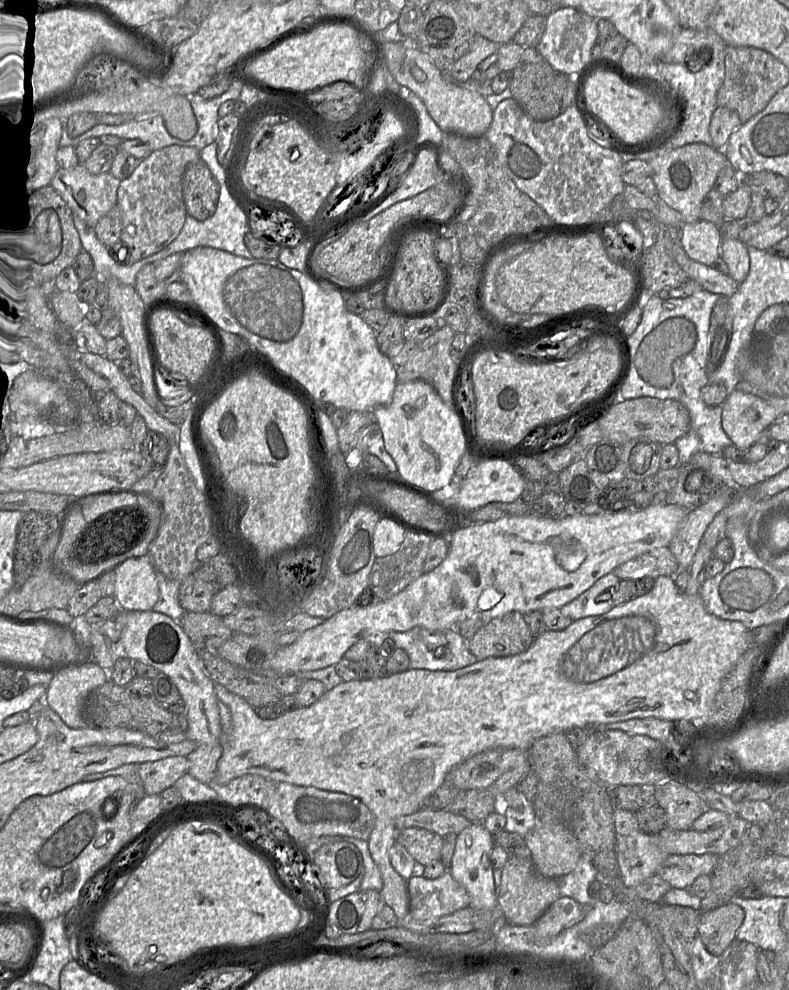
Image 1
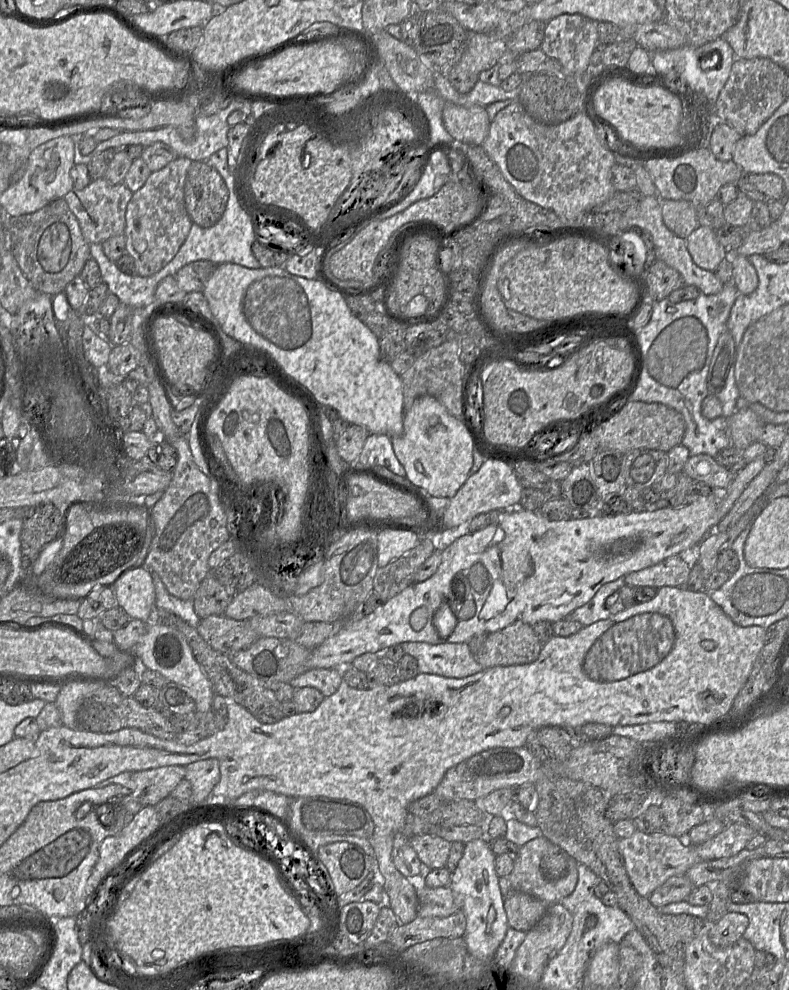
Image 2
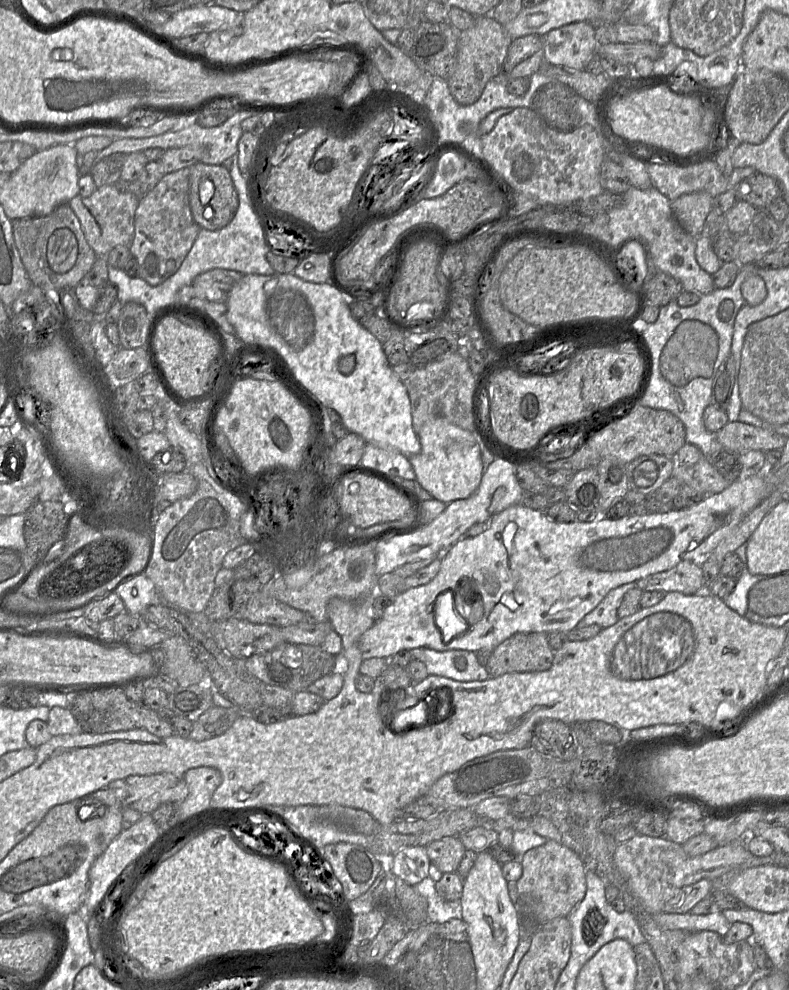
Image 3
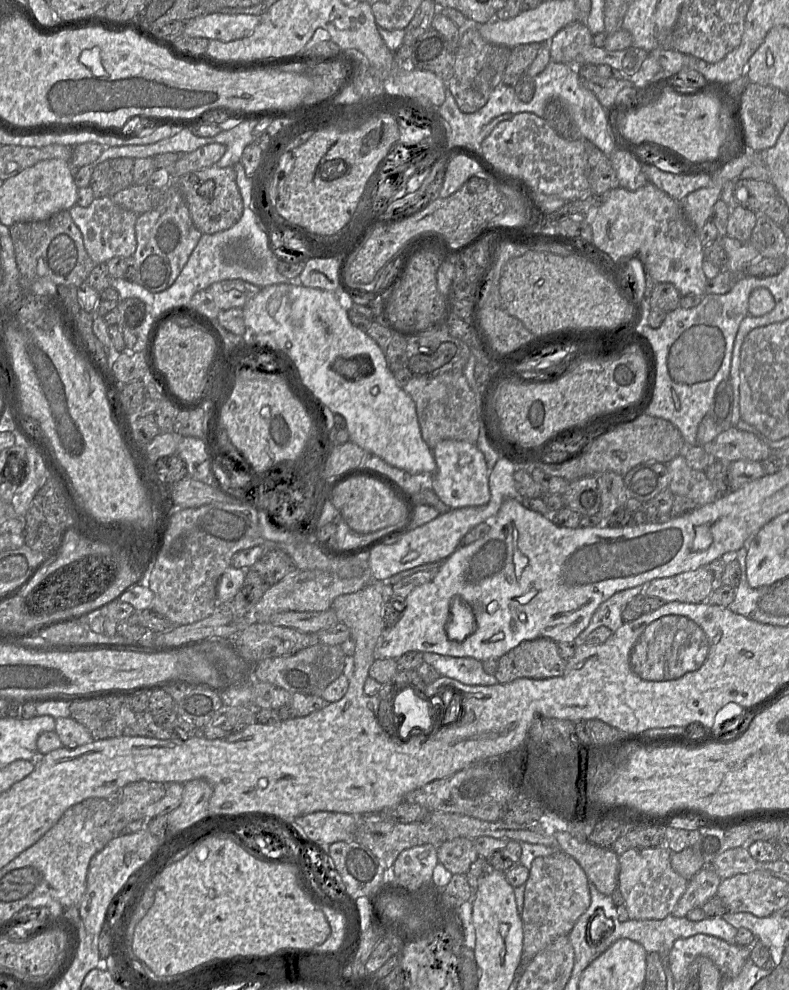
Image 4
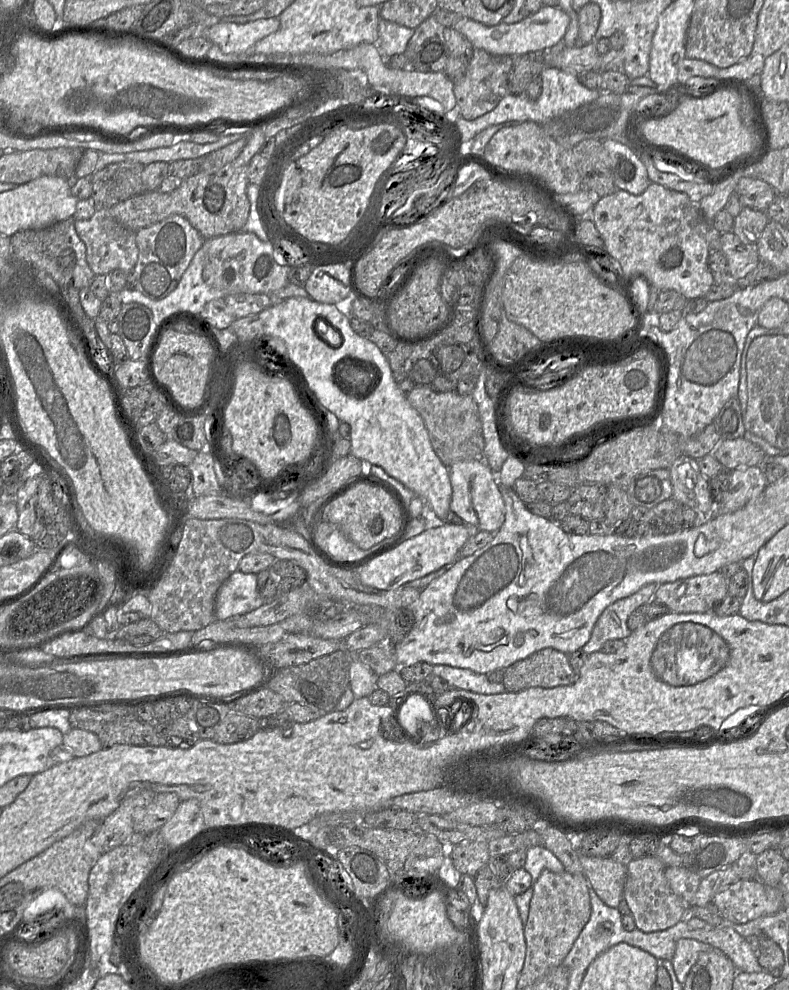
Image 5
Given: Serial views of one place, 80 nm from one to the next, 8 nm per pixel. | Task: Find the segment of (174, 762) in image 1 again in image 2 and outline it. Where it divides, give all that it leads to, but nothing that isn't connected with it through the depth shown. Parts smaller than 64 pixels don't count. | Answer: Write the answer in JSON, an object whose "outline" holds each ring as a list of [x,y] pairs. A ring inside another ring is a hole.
{"outline":[[[170,765],[133,772],[132,797],[143,807],[156,806],[185,778],[185,766]]]}

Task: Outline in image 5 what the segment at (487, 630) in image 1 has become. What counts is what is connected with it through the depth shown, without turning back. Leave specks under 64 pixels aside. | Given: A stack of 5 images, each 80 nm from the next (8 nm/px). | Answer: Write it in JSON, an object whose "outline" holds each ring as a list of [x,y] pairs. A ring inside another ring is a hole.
{"outline":[[[544,648],[507,667],[503,685],[508,692],[518,692],[531,687],[567,686],[577,679],[565,653]]]}

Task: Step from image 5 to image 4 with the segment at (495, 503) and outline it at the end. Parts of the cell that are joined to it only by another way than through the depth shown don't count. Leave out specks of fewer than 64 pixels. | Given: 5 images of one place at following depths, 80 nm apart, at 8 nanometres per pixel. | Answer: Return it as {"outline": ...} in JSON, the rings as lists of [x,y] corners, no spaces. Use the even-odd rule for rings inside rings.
{"outline":[[[443,440],[433,449],[436,471],[431,488],[450,509],[482,506],[490,500],[489,475],[484,454],[476,443],[462,440]]]}

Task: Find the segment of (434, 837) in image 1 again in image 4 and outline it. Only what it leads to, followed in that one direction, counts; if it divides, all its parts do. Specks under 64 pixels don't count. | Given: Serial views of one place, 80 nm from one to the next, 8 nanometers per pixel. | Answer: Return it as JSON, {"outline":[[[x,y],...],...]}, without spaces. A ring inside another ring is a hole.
{"outline":[[[448,839],[437,846],[437,857],[452,874],[466,874],[470,865],[479,857],[471,839]]]}

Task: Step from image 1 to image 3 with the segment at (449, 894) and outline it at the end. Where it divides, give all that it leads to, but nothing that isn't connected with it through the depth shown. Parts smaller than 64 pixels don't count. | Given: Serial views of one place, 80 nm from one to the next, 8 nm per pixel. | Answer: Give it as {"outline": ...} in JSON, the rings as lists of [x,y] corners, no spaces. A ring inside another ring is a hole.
{"outline":[[[428,876],[414,887],[427,902],[426,921],[444,923],[453,918],[462,919],[460,901],[442,899],[435,889],[435,881],[432,878]]]}

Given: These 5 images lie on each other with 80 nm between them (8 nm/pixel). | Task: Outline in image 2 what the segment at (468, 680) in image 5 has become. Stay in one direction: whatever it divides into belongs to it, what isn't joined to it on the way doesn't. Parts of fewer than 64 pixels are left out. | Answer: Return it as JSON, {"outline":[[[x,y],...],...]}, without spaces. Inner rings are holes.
{"outline":[[[403,642],[400,644],[405,654],[413,656],[420,673],[435,674],[447,678],[465,678],[481,672],[484,668],[476,661],[467,643],[429,644],[426,642]]]}

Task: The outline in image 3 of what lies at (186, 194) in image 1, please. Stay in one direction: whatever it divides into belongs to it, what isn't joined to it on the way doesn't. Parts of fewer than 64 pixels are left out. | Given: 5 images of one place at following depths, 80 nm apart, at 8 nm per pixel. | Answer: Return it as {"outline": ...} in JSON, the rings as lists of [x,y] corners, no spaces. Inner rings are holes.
{"outline":[[[198,162],[190,167],[189,203],[195,222],[207,230],[225,227],[238,209],[238,193],[234,187],[229,170],[224,165]]]}

